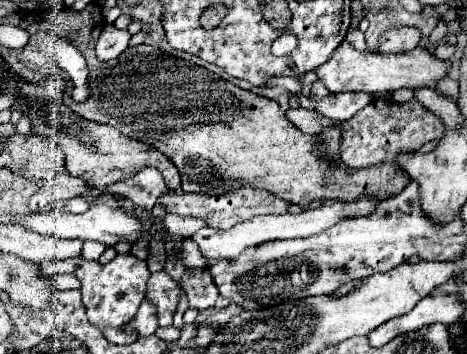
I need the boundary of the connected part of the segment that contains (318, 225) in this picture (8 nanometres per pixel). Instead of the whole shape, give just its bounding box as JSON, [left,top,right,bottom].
[190,196,380,258]

